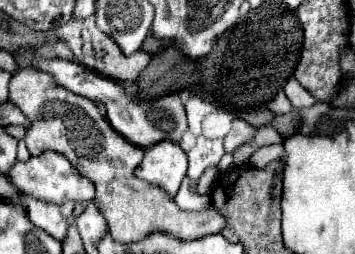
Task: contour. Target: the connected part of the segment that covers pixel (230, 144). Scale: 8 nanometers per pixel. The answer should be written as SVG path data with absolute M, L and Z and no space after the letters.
M234 119L232 121L232 131L224 137L224 149L228 153L232 153L238 145L252 139L252 135L254 135L254 127L250 123L246 123L244 119Z

